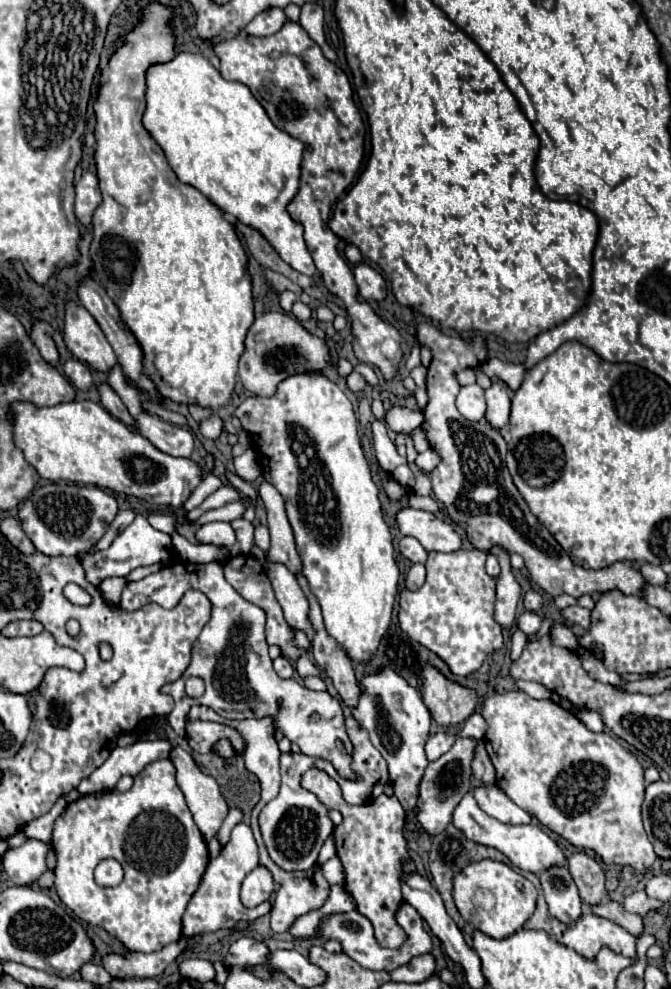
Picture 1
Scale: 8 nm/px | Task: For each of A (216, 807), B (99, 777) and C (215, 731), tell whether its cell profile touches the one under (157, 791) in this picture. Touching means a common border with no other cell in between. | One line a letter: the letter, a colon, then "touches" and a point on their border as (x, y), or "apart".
A: touches (186, 801)
B: touches (150, 763)
C: apart

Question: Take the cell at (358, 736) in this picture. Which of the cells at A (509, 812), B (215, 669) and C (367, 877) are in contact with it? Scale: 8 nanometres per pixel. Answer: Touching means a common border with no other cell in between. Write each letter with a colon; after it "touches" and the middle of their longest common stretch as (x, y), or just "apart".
A: apart
B: touches (352, 753)
C: touches (354, 804)

